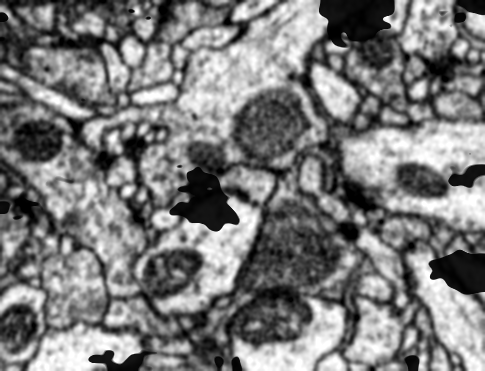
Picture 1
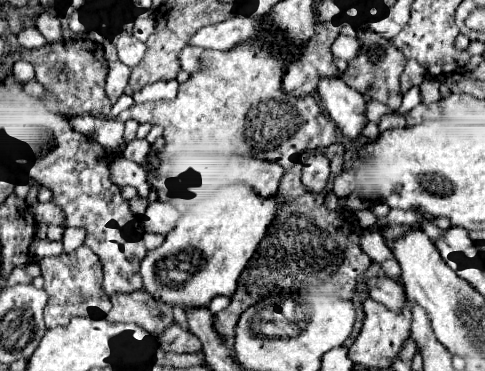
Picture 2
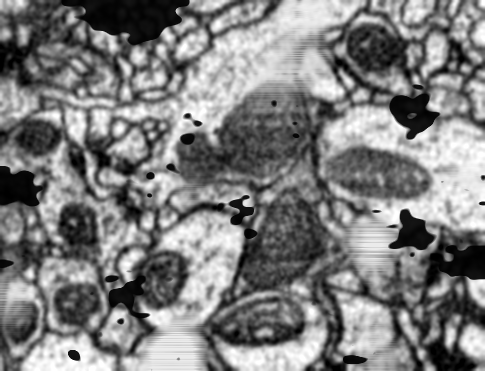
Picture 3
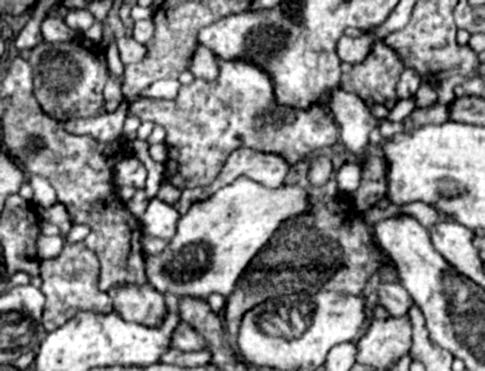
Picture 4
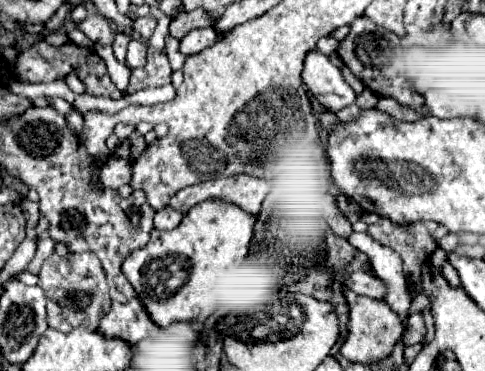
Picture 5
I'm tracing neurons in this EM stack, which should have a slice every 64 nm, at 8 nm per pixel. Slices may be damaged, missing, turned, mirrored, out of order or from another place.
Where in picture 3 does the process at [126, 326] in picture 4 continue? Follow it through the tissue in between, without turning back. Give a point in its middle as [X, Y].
[58, 360]

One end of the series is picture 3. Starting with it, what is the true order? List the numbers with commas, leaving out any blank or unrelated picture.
3, 5, 1, 2, 4

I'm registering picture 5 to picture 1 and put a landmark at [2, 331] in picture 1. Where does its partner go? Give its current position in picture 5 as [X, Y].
[2, 331]

